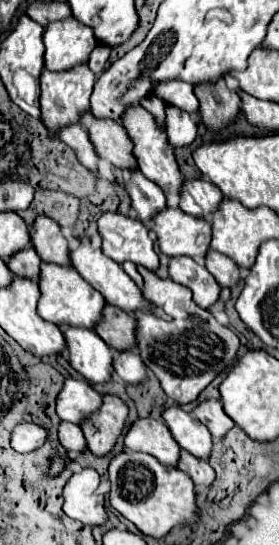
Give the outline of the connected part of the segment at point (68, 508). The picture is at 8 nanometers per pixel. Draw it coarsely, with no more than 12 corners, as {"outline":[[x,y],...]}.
{"outline":[[96,470],[74,472],[64,486],[64,512],[86,526],[104,524]]}

